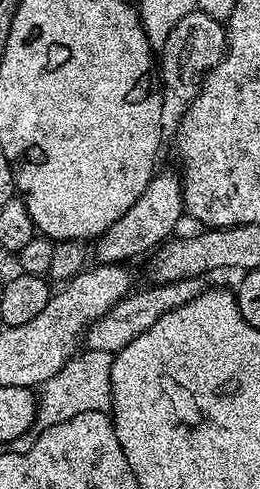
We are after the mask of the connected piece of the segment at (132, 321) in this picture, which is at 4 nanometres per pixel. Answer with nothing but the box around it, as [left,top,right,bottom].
[84,276,204,353]

